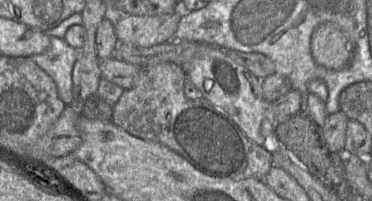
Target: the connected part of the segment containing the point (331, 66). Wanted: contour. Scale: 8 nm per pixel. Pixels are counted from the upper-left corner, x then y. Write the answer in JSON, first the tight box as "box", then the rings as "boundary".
{"box":[311,24,354,70],"boundary":[[[331,24],[318,26],[311,36],[315,63],[328,70],[341,70],[351,61],[354,45],[349,37]]]}

